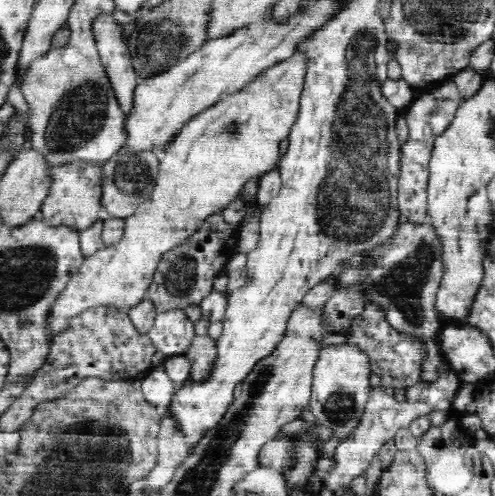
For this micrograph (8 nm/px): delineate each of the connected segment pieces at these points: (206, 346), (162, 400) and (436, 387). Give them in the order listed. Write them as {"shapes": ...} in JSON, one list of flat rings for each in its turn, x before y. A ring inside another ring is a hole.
{"shapes":[[[195,336,184,355,191,364,188,382,201,385,213,377,215,362,218,358,217,341,209,336]],[[159,365,149,370,147,375,142,378,140,392,144,395,146,402,162,410,171,406,171,400,177,388,162,365]],[[441,359,434,367,436,370,432,380,422,379,419,383,404,388,402,392,406,396,406,402,426,401,434,410,451,412,454,410,454,400,462,386,462,380,445,359]]]}

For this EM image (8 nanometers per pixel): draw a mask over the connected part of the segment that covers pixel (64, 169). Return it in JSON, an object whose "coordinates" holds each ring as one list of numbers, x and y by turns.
{"coordinates":[[72,160,64,165,49,168,51,184,46,199,41,205,43,220,48,226,71,226,82,232,96,221,103,212,104,170,107,160]]}

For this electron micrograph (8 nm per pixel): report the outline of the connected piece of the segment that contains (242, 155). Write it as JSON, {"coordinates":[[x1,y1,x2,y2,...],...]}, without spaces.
{"coordinates":[[293,54,290,58,265,68,246,88,227,96,211,109,195,116,167,144,164,158,159,163,156,186,149,194,149,201,145,201,133,216,125,220,120,242,113,246,104,245,97,252,87,256,79,271,67,282,66,288,58,292,58,296,52,300,44,324,44,341,48,350,51,349,53,338,66,330,72,319,90,308,110,308,121,312,130,312,132,308,138,308,147,298,148,289,163,262,163,256,184,246,200,232,206,220,222,214,232,202,236,202,248,182,258,181,264,174,277,168,280,157,278,146,280,141,288,136,288,130,296,120,302,80,304,61,300,59,300,55]]}

